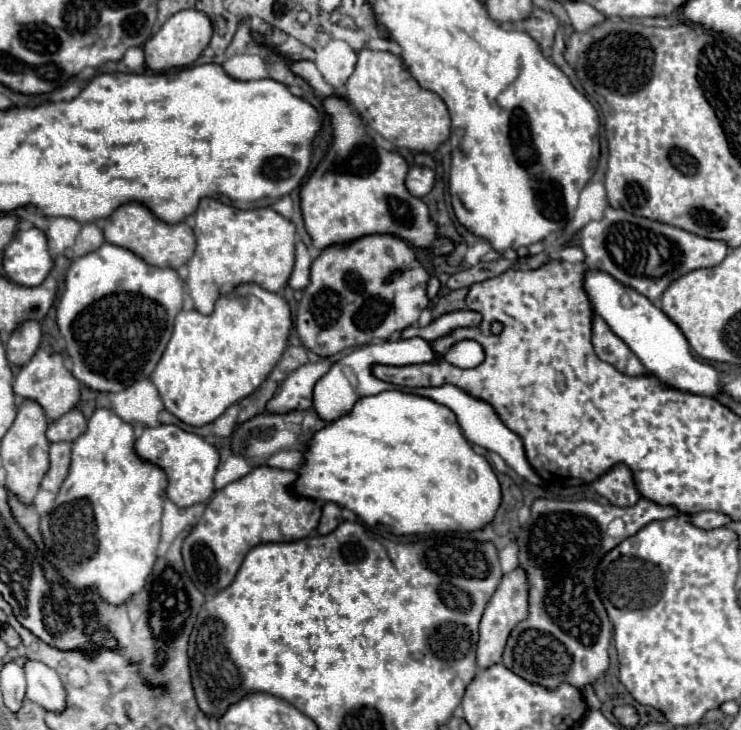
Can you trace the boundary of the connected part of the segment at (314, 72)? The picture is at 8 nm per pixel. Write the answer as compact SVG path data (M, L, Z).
M309 60L295 62L295 64L291 64L291 70L293 70L295 74L299 74L301 78L305 78L305 80L313 86L313 90L319 92L319 96L323 96L323 98L329 98L329 96L341 96L341 98L345 98L343 94L339 94L333 86L329 86L329 84L323 80L321 72L317 70L317 66L315 66L313 62L309 62Z

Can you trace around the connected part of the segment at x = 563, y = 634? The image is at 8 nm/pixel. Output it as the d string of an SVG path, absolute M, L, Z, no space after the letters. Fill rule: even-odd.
M537 498L531 504L531 518L521 526L517 534L519 568L525 570L529 584L529 616L513 628L503 652L503 664L521 678L545 688L555 688L561 682L569 682L583 692L589 682L597 682L609 666L607 650L611 640L611 620L595 588L595 570L601 558L619 546L625 538L637 534L649 522L673 518L675 514L677 510L673 506L659 506L647 498L639 498L639 502L629 508L603 506L593 500ZM615 518L621 518L625 522L625 532L619 538L609 534L609 524Z

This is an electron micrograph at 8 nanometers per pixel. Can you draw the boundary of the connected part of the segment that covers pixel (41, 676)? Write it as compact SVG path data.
M27 660L25 662L25 676L27 676L27 698L41 704L45 710L59 712L65 708L65 688L57 676L57 672L43 662Z

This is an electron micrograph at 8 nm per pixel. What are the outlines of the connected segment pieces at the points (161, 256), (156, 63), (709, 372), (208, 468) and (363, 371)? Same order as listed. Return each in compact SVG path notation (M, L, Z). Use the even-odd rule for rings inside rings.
M129 202L125 206L119 206L105 220L103 234L105 234L107 242L111 242L115 246L123 246L123 248L139 254L151 266L161 266L161 268L183 266L193 256L193 248L195 248L193 230L187 224L183 224L183 222L165 224L147 206L141 206L137 202Z
M181 10L181 12L173 14L151 40L145 42L143 48L145 48L147 66L155 72L169 70L169 68L191 66L201 56L201 52L209 44L211 36L213 36L213 26L211 26L211 20L205 12Z
M589 270L585 274L585 292L589 296L595 314L599 314L613 330L613 334L617 334L631 348L631 352L641 360L649 376L655 376L663 386L681 392L691 392L711 398L721 394L719 372L709 364L699 362L691 354L689 342L679 330L679 326L663 310L659 310L649 298L639 294L631 286L617 282L611 274L599 270Z
M159 424L143 432L143 436L135 442L135 450L143 460L153 462L167 472L167 478L169 478L167 498L175 502L179 508L203 504L215 492L213 476L219 466L219 450L213 444L209 444L205 438L193 432L185 432L179 426Z
M411 338L411 340L403 340L403 342L377 342L377 344L365 344L361 348L351 350L349 354L345 354L341 360L337 360L331 370L315 384L315 410L317 414L331 422L335 418L339 418L341 414L349 412L353 408L353 404L357 402L357 398L369 396L369 394L379 394L385 390L393 390L393 384L387 384L383 380L377 380L373 376L373 366L375 364L387 364L387 366L407 366L407 364L425 364L431 362L433 350L429 346L429 342L425 342L423 338Z

